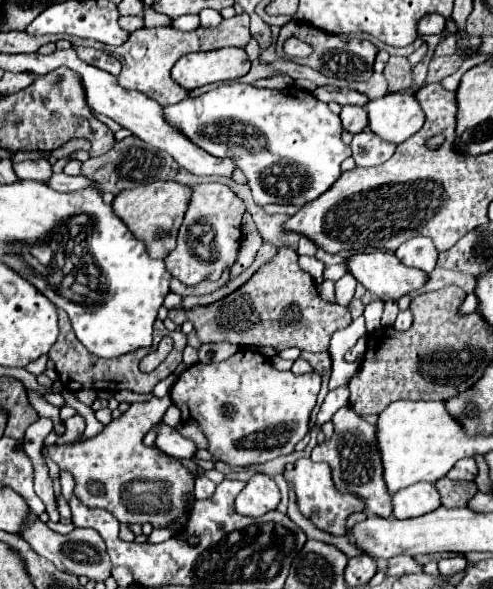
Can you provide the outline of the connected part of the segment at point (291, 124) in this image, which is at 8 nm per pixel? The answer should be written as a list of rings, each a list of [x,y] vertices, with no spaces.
[[[231,83],[231,85],[223,85],[219,89],[213,89],[213,91],[207,91],[195,99],[185,99],[177,105],[171,105],[171,107],[165,107],[165,119],[169,123],[175,123],[191,141],[195,141],[195,145],[199,145],[201,149],[205,149],[207,153],[215,155],[215,157],[231,157],[237,161],[239,169],[243,169],[245,177],[247,177],[247,183],[251,187],[251,193],[253,193],[253,199],[257,205],[267,205],[267,203],[283,203],[283,205],[297,205],[297,207],[303,207],[305,203],[317,199],[323,191],[327,191],[331,187],[331,183],[335,183],[335,179],[341,175],[341,161],[347,159],[351,155],[351,149],[341,141],[341,121],[339,121],[339,115],[331,113],[327,103],[323,101],[317,101],[309,91],[305,89],[297,89],[297,85],[291,85],[291,87],[285,87],[285,89],[259,89],[259,87],[253,87],[253,85],[245,85],[245,83]]]

